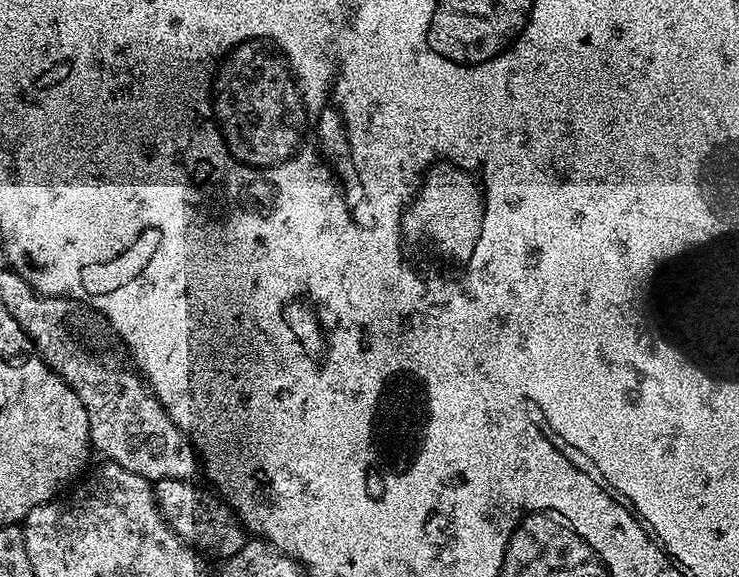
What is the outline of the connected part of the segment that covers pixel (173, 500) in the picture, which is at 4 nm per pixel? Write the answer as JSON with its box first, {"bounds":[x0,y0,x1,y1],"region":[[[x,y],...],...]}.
{"bounds":[154,478,246,558],"region":[[[174,478],[155,481],[154,491],[156,493],[156,505],[162,514],[162,518],[172,527],[174,534],[180,540],[183,540],[185,544],[189,544],[197,553],[205,554],[204,552],[209,552],[212,556],[227,558],[238,554],[244,547],[246,541],[246,529],[244,525],[237,520],[235,512],[227,504],[217,499],[211,491],[208,491],[209,493],[203,492],[196,485],[196,482],[192,480],[175,480]]]}

